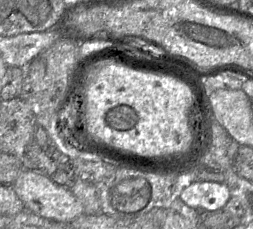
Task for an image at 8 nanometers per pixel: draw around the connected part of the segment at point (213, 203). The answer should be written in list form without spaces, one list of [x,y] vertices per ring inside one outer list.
[[[193,181],[181,192],[181,200],[198,210],[215,212],[221,210],[231,194],[224,182]]]

